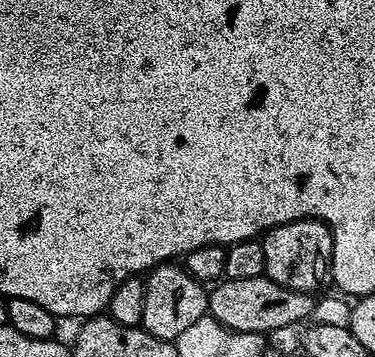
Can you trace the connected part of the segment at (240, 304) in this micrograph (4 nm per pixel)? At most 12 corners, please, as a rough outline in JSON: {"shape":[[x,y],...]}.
{"shape":[[267,277],[225,278],[208,317],[268,335],[312,319],[315,298]]}

